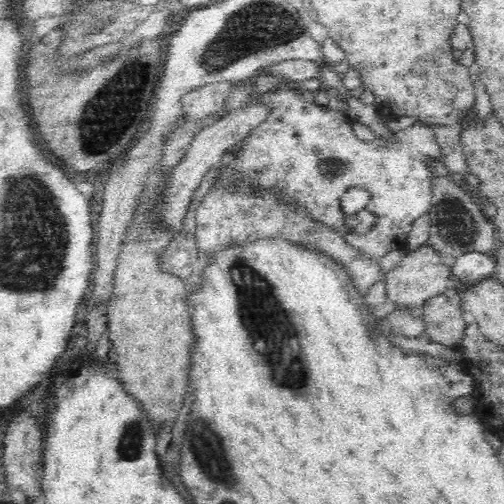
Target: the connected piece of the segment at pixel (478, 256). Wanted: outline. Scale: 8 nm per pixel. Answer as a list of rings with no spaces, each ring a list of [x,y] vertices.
[[[468,252],[456,259],[451,268],[452,285],[456,287],[458,296],[467,293],[468,289],[484,282],[488,277],[493,277],[494,260],[480,252]]]

